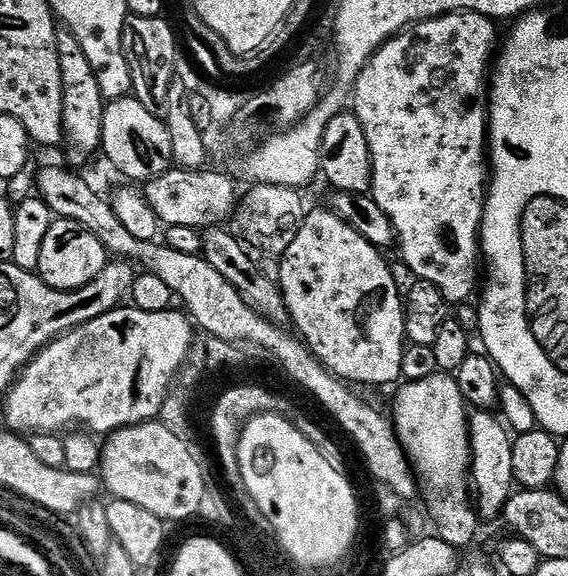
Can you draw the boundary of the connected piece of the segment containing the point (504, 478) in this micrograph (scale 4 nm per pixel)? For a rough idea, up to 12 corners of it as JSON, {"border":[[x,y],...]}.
{"border":[[489,410],[469,417],[470,477],[483,524],[517,486],[512,435]]}

